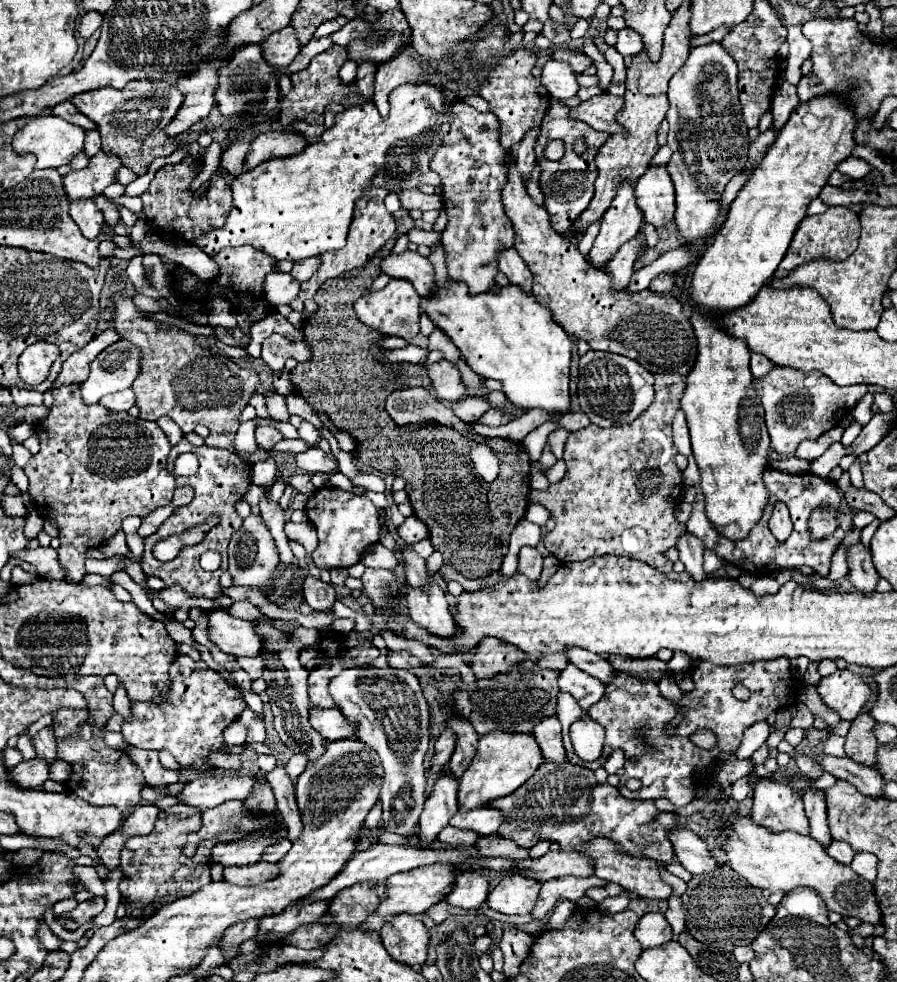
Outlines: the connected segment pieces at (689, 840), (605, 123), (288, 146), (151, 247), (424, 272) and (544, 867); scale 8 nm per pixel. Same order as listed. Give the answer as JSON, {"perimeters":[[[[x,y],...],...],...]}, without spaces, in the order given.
{"perimeters":[[[[676,829],[668,833],[668,839],[674,847],[676,853],[676,861],[690,871],[692,875],[700,875],[700,873],[710,873],[714,871],[718,865],[714,863],[714,859],[710,857],[710,851],[706,847],[706,843],[692,833],[690,829]]],[[[602,93],[592,97],[586,103],[580,103],[578,107],[570,109],[570,115],[574,119],[580,119],[594,127],[596,131],[606,131],[606,133],[618,133],[622,127],[616,123],[616,113],[622,109],[624,97],[614,97],[610,93]]],[[[264,131],[258,133],[246,153],[246,169],[254,169],[266,159],[296,155],[306,147],[306,139],[290,131]]],[[[146,235],[140,243],[140,249],[144,253],[156,253],[162,259],[170,259],[176,261],[176,265],[182,265],[186,269],[190,269],[196,277],[200,277],[202,281],[212,281],[218,277],[218,265],[214,263],[212,257],[208,257],[206,253],[202,253],[196,245],[186,243],[186,245],[174,245],[174,243],[164,243],[160,235]]],[[[404,251],[400,255],[390,253],[380,263],[380,269],[392,279],[396,277],[410,281],[420,297],[428,295],[434,289],[434,267],[426,257],[416,251]]],[[[548,851],[544,857],[532,861],[522,859],[518,861],[522,871],[530,877],[538,877],[540,881],[576,875],[576,877],[590,877],[592,875],[592,863],[584,859],[578,851]]]]}

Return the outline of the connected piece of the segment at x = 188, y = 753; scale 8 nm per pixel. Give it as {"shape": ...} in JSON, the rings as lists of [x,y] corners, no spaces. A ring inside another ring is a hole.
{"shape":[[[198,669],[190,677],[174,677],[170,681],[168,699],[162,703],[132,701],[132,723],[124,721],[122,735],[138,749],[170,751],[182,769],[208,771],[214,767],[208,763],[212,753],[228,753],[222,733],[242,715],[244,709],[246,703],[238,697],[238,691],[230,687],[216,671]]]}

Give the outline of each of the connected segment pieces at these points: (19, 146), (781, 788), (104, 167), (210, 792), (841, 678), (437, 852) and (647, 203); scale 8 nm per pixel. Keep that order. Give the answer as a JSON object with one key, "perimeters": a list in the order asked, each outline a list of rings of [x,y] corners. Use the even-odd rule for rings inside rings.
{"perimeters":[[[[44,115],[38,119],[28,121],[20,131],[16,131],[12,147],[18,155],[22,153],[34,153],[38,157],[36,169],[58,169],[60,165],[68,165],[84,147],[84,129],[72,125],[72,123],[64,123],[64,119],[54,117],[54,115]]],[[[754,777],[752,821],[770,831],[808,833],[808,819],[802,807],[802,795],[782,781]]],[[[100,151],[90,159],[88,167],[64,175],[64,191],[68,193],[68,201],[92,199],[100,195],[110,183],[114,183],[114,171],[118,167],[122,167],[122,163],[116,155]]],[[[240,775],[222,777],[200,777],[184,785],[176,799],[184,805],[196,807],[200,811],[216,807],[228,799],[246,799],[254,787],[254,779]]],[[[838,669],[834,675],[824,677],[816,691],[822,703],[836,711],[844,721],[854,721],[870,697],[870,687],[862,681],[860,675],[848,669]]],[[[376,843],[368,851],[356,853],[352,857],[352,861],[344,867],[344,871],[340,871],[340,875],[336,875],[328,885],[320,887],[320,891],[314,891],[312,895],[304,897],[304,903],[312,903],[312,899],[324,899],[324,901],[328,901],[328,899],[334,899],[338,891],[348,889],[348,887],[352,887],[356,883],[364,883],[364,881],[372,881],[372,879],[384,881],[384,879],[388,879],[394,873],[410,871],[410,869],[420,867],[420,865],[428,865],[428,863],[460,863],[468,855],[472,855],[468,851],[474,853],[476,847],[472,847],[472,849],[462,849],[462,847],[458,847],[458,849],[434,849],[434,847],[430,847],[430,849],[418,849],[418,847],[406,847],[406,845],[382,845],[382,843]]],[[[666,165],[650,167],[634,187],[636,203],[646,223],[662,227],[674,217],[674,183]]]]}

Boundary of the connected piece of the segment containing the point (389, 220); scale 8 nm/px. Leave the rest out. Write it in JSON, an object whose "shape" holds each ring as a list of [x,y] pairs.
{"shape":[[[370,187],[368,193],[366,193],[366,197],[362,197],[362,199],[356,201],[356,215],[352,217],[352,227],[350,227],[350,233],[348,233],[348,243],[342,249],[338,249],[338,251],[328,251],[328,253],[324,253],[320,257],[322,259],[320,269],[316,271],[316,275],[312,275],[312,279],[304,281],[302,287],[300,287],[298,297],[302,301],[312,299],[316,295],[316,291],[320,289],[320,285],[326,279],[332,279],[332,277],[338,277],[338,275],[342,275],[346,271],[362,267],[394,235],[396,223],[394,223],[392,213],[388,213],[386,207],[384,207],[384,197],[386,195],[388,195],[388,191],[384,191],[382,187]]]}

